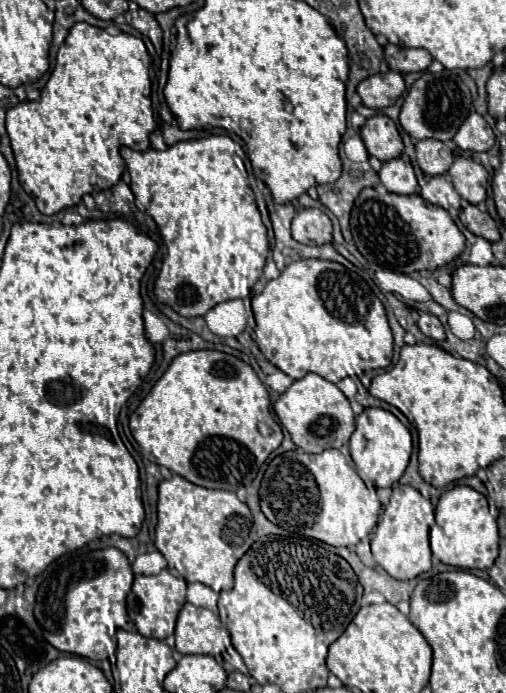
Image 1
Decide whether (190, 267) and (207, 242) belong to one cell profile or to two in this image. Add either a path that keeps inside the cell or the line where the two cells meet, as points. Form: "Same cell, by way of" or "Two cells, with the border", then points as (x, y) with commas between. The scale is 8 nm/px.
Same cell, by way of (195, 260)

